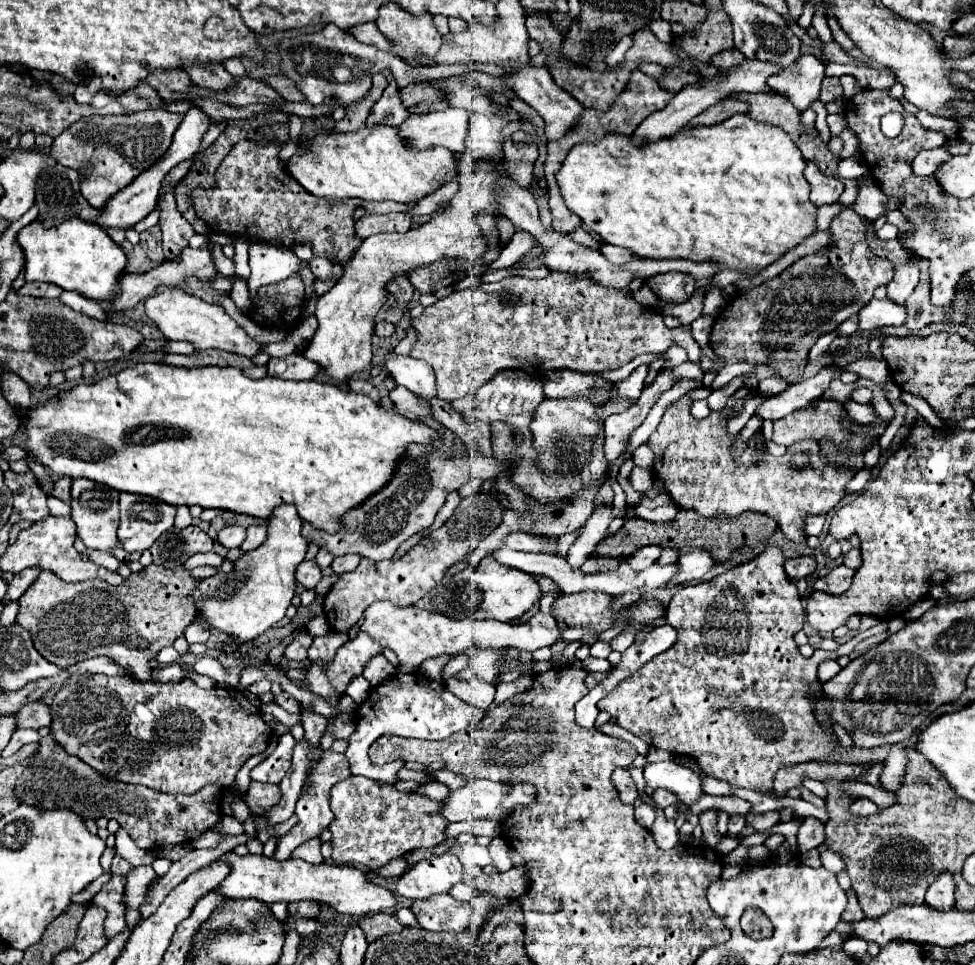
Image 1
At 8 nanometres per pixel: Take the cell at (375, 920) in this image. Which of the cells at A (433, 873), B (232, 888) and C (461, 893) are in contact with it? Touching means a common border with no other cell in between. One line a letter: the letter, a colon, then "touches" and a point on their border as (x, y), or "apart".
A: apart
B: touches (373, 913)
C: apart

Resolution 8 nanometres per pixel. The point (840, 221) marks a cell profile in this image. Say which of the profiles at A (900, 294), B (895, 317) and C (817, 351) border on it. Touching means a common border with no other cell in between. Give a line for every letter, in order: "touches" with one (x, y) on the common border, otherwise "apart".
A: touches (893, 276)
B: touches (864, 305)
C: touches (815, 343)

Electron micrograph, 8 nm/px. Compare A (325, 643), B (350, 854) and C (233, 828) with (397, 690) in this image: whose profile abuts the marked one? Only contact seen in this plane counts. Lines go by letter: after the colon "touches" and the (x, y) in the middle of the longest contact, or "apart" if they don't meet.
A: apart
B: touches (372, 779)
C: apart

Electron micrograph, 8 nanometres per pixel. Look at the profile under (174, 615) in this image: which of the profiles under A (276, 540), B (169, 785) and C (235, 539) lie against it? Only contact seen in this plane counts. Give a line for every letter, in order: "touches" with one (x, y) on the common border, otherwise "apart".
A: touches (191, 600)
B: touches (140, 680)
C: apart

